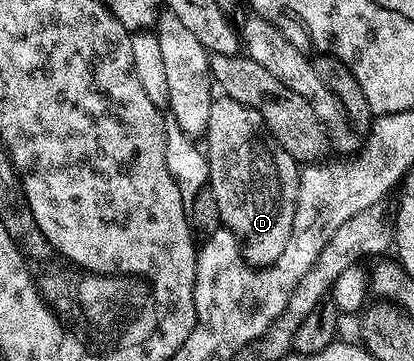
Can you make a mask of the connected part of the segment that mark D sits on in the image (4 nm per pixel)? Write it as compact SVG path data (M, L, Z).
M225 97L215 98L212 113L208 113L208 129L204 136L204 154L209 160L208 186L216 197L220 209L222 227L232 232L242 248L242 255L252 267L270 267L284 253L288 237L292 233L292 221L298 204L298 176L300 164L270 135L260 113L240 101Z

